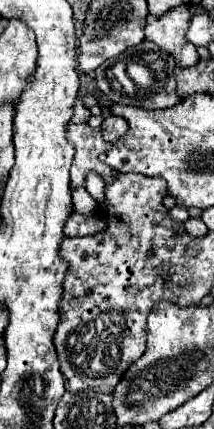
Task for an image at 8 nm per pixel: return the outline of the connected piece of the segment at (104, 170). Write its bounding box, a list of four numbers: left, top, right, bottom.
[67,124,115,186]

